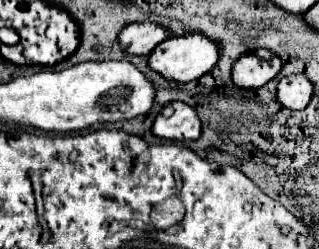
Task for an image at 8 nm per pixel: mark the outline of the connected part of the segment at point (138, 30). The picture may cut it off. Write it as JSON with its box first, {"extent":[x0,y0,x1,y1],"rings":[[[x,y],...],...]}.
{"extent":[119,22,169,56],"rings":[[[141,22],[141,24],[129,24],[127,28],[123,28],[123,32],[119,34],[119,44],[123,52],[131,56],[147,56],[167,36],[169,34],[165,28],[151,22]]]}

